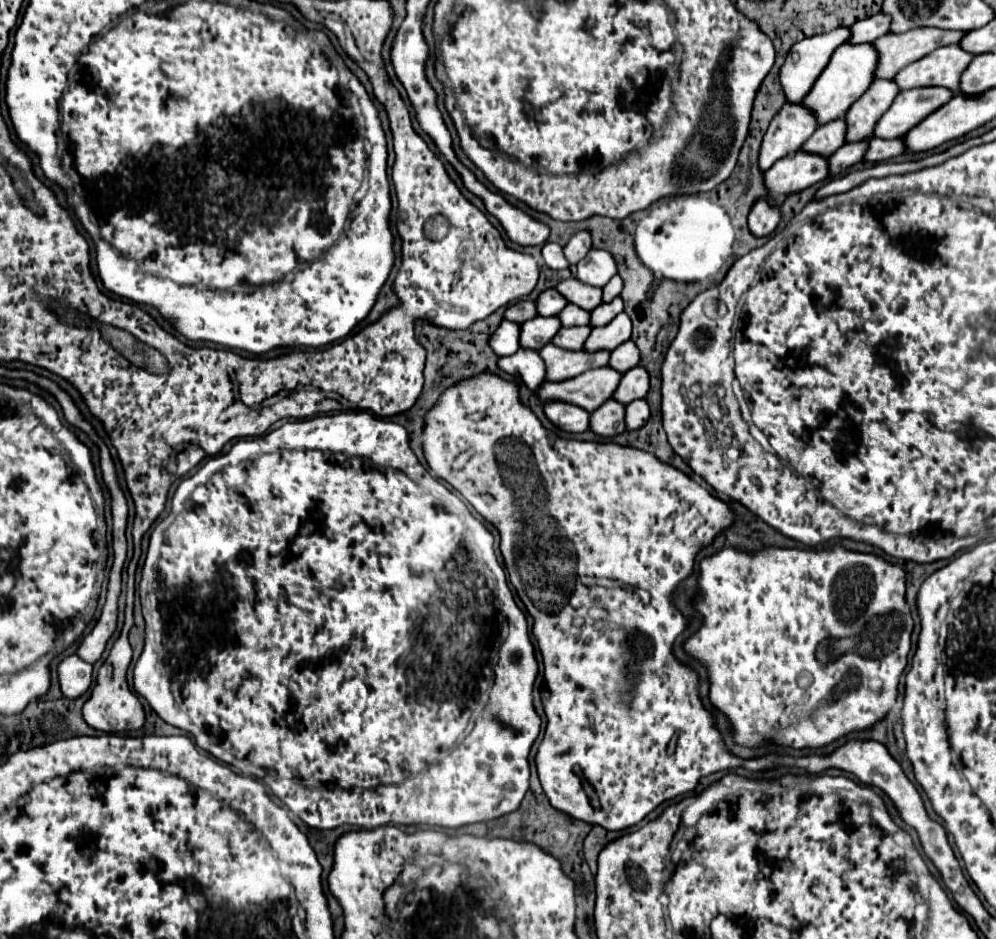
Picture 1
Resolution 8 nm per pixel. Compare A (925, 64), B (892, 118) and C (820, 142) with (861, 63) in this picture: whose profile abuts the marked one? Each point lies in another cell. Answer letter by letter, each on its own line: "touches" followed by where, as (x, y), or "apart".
A: apart
B: apart
C: touches (831, 120)

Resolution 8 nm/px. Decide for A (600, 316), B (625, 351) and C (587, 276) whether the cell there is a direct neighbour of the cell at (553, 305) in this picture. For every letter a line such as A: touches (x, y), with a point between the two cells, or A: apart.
A: apart
B: apart
C: apart

